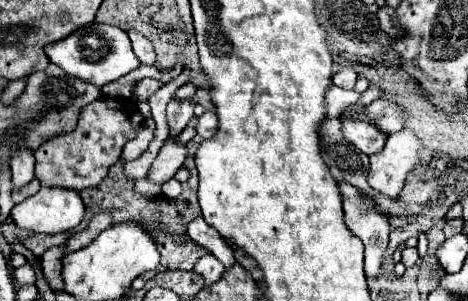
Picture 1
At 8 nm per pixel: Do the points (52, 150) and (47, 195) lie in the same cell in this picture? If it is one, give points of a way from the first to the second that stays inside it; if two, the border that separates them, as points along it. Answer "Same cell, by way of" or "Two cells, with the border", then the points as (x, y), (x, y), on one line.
Two cells, with the border (41, 185), (54, 185), (55, 187), (71, 188), (72, 190), (80, 191)

